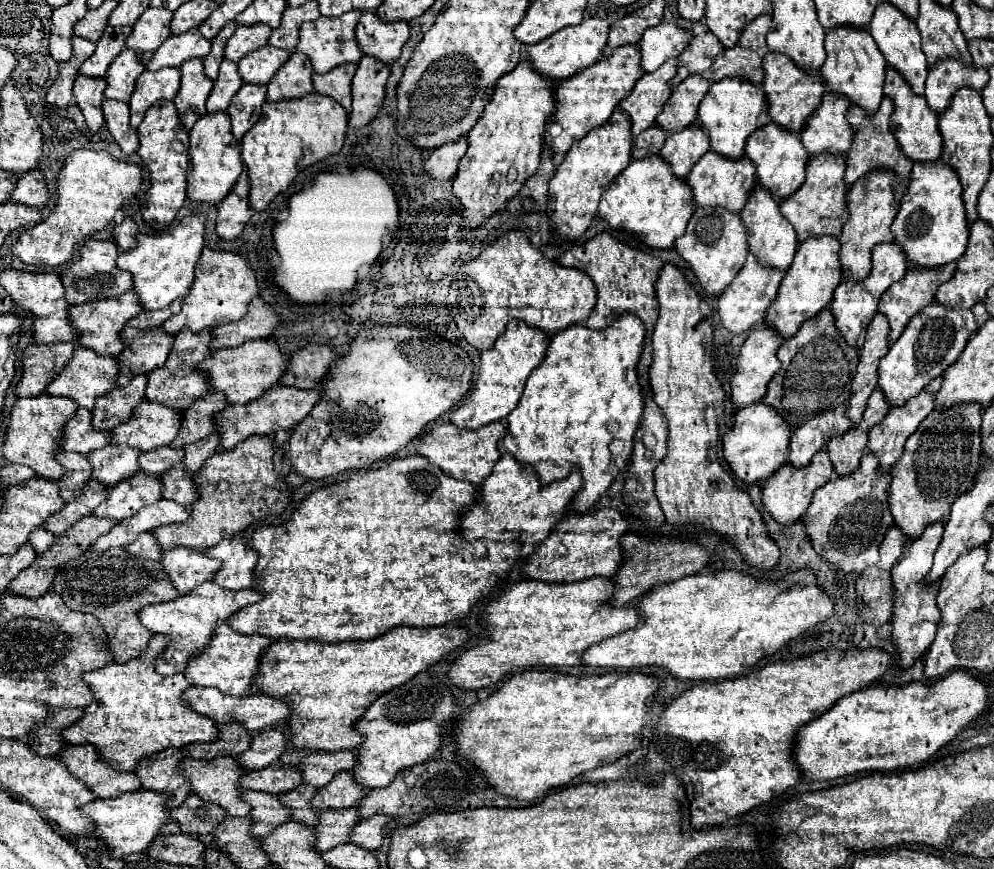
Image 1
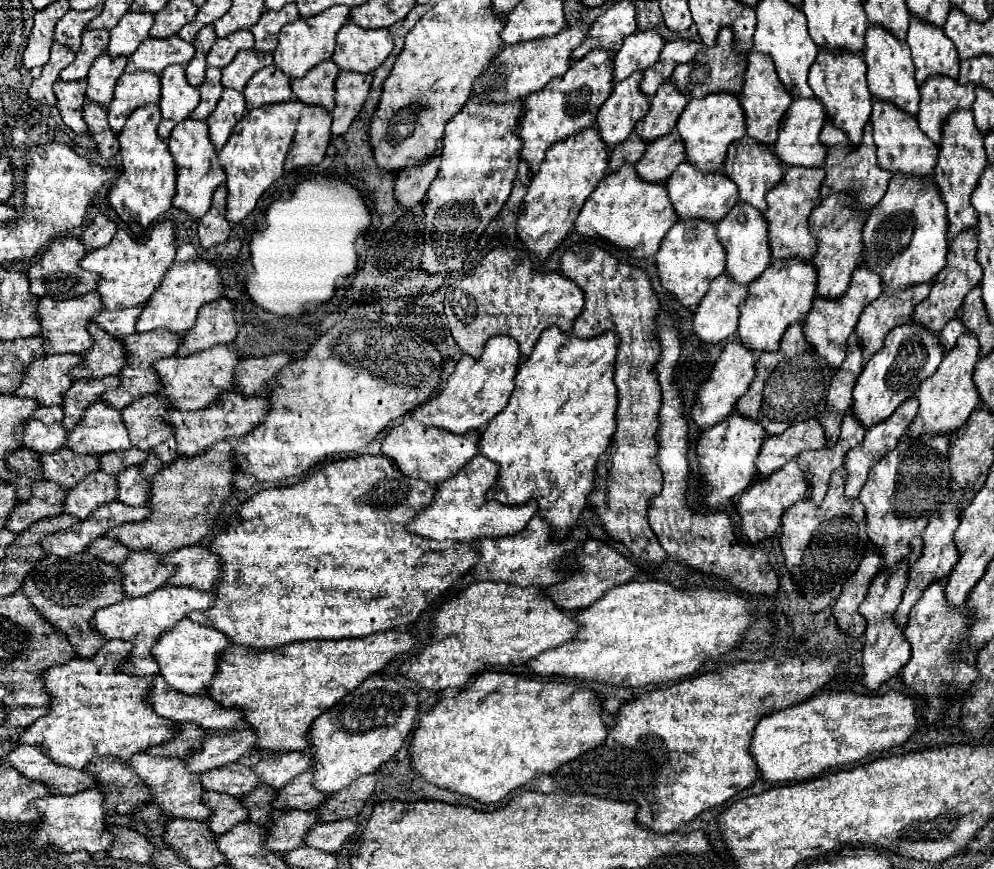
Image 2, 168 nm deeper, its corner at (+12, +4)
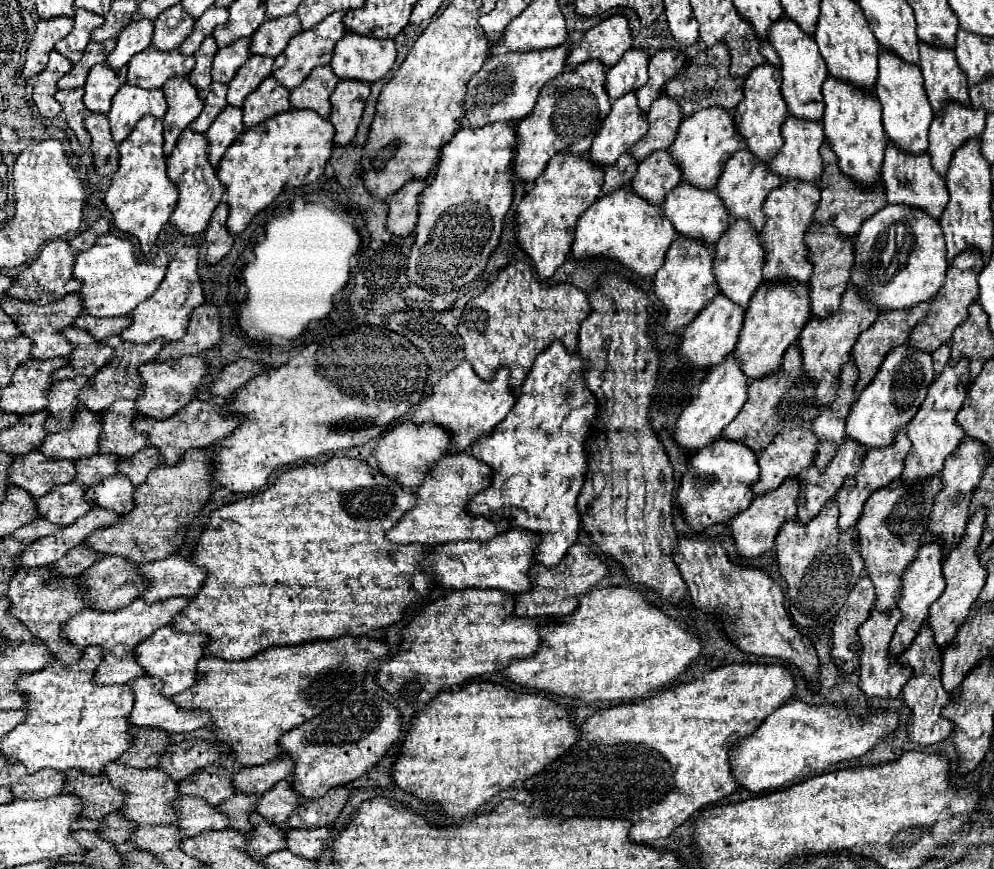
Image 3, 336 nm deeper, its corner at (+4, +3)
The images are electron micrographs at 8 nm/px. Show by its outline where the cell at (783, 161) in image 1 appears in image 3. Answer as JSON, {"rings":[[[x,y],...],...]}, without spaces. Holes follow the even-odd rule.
{"rings":[[[738,150],[724,166],[724,172],[716,184],[718,196],[724,200],[728,214],[732,218],[746,218],[752,222],[752,226],[756,230],[762,230],[764,226],[764,212],[762,212],[762,204],[768,196],[770,190],[778,188],[782,184],[782,178],[778,174],[772,174],[772,170],[768,168],[766,162],[760,162],[750,150]]]}

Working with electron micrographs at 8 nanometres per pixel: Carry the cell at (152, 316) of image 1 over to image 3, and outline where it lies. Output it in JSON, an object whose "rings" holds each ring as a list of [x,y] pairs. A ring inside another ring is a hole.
{"rings":[[[82,314],[74,326],[78,328],[86,328],[96,340],[106,340],[108,336],[118,336],[122,330],[126,330],[132,324],[130,316],[122,316],[122,318],[92,318],[90,314]]]}

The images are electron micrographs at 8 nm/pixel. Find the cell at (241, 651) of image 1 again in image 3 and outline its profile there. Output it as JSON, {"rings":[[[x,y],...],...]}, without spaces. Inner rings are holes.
{"rings":[[[170,624],[162,626],[160,630],[156,630],[146,642],[142,642],[136,648],[136,658],[138,664],[150,674],[150,676],[158,676],[164,680],[164,696],[176,696],[188,688],[192,688],[198,680],[198,662],[200,658],[206,654],[208,650],[208,636],[206,634],[186,634],[186,632],[176,632]]]}

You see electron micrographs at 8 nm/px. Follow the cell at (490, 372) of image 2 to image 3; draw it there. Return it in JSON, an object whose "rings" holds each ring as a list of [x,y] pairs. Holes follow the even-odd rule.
{"rings":[[[470,362],[458,364],[452,372],[440,378],[440,382],[432,388],[432,392],[414,408],[414,422],[434,422],[438,426],[446,426],[452,432],[452,450],[462,452],[472,446],[478,438],[486,436],[506,414],[514,408],[516,396],[510,388],[510,370],[508,366],[500,366],[492,380],[482,380],[470,366]]]}

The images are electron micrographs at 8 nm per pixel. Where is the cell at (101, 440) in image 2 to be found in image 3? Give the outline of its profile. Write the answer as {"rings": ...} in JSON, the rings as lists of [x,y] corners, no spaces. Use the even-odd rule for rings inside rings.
{"rings":[[[80,406],[78,420],[72,426],[72,430],[48,434],[44,438],[44,444],[40,446],[40,452],[48,458],[66,458],[66,460],[78,460],[82,456],[92,456],[100,450],[100,414],[90,412],[88,408]]]}

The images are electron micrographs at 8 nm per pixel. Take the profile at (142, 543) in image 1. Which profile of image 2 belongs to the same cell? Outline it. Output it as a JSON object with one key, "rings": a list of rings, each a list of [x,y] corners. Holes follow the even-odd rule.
{"rings":[[[100,537],[100,539],[92,541],[86,551],[90,555],[94,553],[98,559],[102,559],[106,563],[112,563],[112,565],[120,565],[120,561],[124,561],[124,557],[128,555],[128,549],[124,545],[120,545],[114,539],[106,539],[106,537]]]}

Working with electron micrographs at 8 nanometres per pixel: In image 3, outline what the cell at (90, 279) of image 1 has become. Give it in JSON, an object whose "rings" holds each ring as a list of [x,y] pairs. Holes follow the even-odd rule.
{"rings":[[[66,240],[48,242],[48,246],[44,246],[44,250],[40,252],[40,256],[24,272],[18,274],[16,282],[8,290],[8,296],[24,300],[24,302],[48,304],[48,302],[60,300],[66,294],[78,292],[80,290],[80,282],[76,282],[72,278],[72,266],[74,266],[74,262],[76,262],[76,250]]]}

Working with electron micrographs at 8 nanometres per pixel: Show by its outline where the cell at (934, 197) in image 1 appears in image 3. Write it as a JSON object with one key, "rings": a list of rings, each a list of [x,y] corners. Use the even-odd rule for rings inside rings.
{"rings":[[[888,204],[874,216],[864,220],[856,236],[856,264],[852,284],[870,298],[878,310],[912,308],[918,302],[930,300],[940,286],[948,268],[946,242],[942,226],[936,218],[920,208],[904,204]]]}

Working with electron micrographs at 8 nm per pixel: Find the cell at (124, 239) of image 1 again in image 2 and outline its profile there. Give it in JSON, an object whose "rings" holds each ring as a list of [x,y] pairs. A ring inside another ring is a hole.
{"rings":[[[96,215],[92,219],[92,223],[82,231],[80,241],[84,241],[84,247],[96,249],[96,247],[104,247],[108,245],[108,241],[114,237],[116,233],[116,223],[110,221],[106,215]]]}

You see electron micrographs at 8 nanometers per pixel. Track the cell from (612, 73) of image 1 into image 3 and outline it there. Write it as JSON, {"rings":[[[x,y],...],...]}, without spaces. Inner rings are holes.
{"rings":[[[598,60],[582,62],[574,70],[566,70],[558,78],[550,80],[540,90],[540,96],[538,96],[538,102],[536,102],[532,114],[528,114],[526,118],[522,118],[516,124],[518,142],[516,142],[516,154],[514,154],[514,174],[518,178],[522,178],[524,182],[534,182],[546,170],[548,160],[556,152],[582,154],[582,152],[590,150],[590,146],[592,146],[596,134],[600,132],[600,126],[602,126],[604,118],[608,116],[608,112],[610,112],[610,96],[606,92],[606,66],[602,62],[598,62]]]}

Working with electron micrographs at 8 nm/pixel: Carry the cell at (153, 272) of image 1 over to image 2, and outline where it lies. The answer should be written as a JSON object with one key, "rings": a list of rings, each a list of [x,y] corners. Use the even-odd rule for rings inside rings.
{"rings":[[[164,221],[152,229],[152,235],[146,243],[134,241],[124,229],[120,229],[108,245],[88,251],[80,259],[80,267],[100,275],[96,291],[100,293],[104,309],[120,311],[120,309],[136,307],[136,305],[142,305],[148,301],[148,297],[154,293],[156,285],[160,285],[168,265],[172,265],[174,253],[176,253],[174,223]]]}

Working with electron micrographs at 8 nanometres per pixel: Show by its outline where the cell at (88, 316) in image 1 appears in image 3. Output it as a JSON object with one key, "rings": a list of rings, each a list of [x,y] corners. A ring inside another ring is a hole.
{"rings":[[[68,294],[56,302],[50,302],[50,304],[34,304],[34,302],[22,302],[22,300],[16,300],[16,298],[4,298],[2,300],[2,308],[4,312],[20,326],[22,334],[26,334],[28,338],[32,338],[34,346],[32,346],[32,356],[38,358],[38,360],[46,360],[46,358],[56,358],[56,356],[62,356],[66,358],[70,352],[72,352],[72,346],[70,342],[64,338],[62,330],[66,326],[70,326],[78,316],[82,316],[84,312],[84,302],[80,302],[80,296],[76,294]]]}

